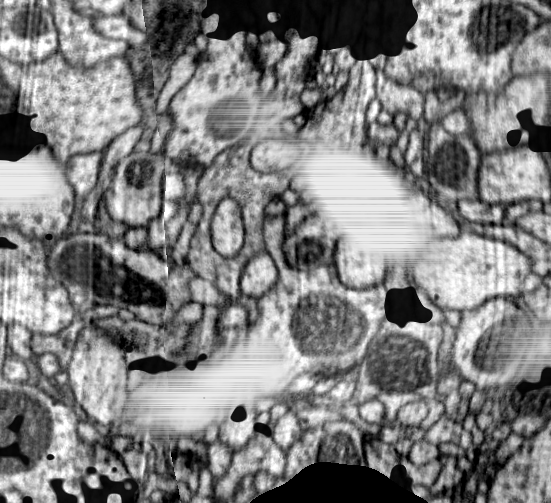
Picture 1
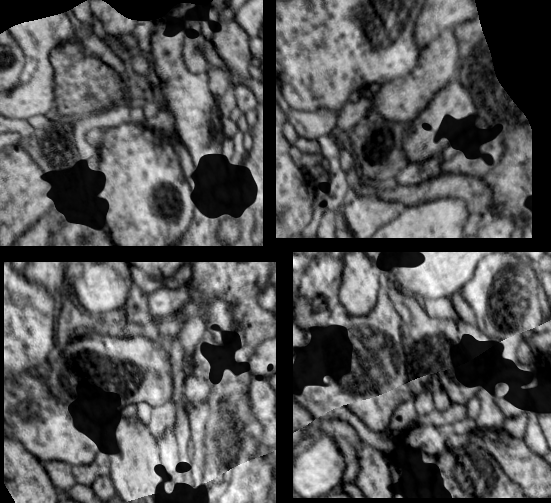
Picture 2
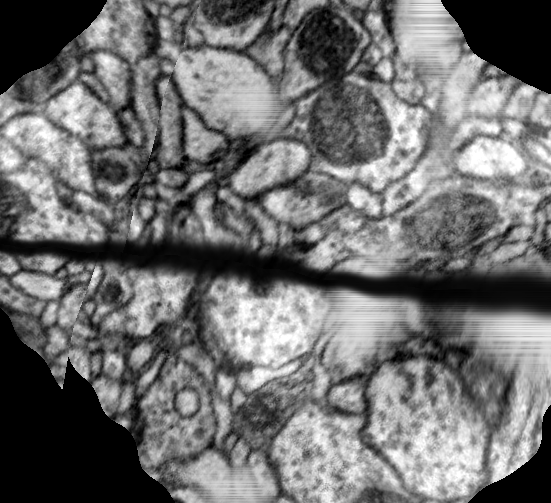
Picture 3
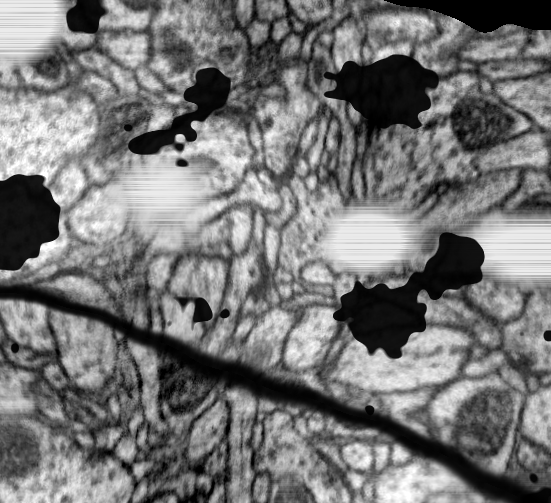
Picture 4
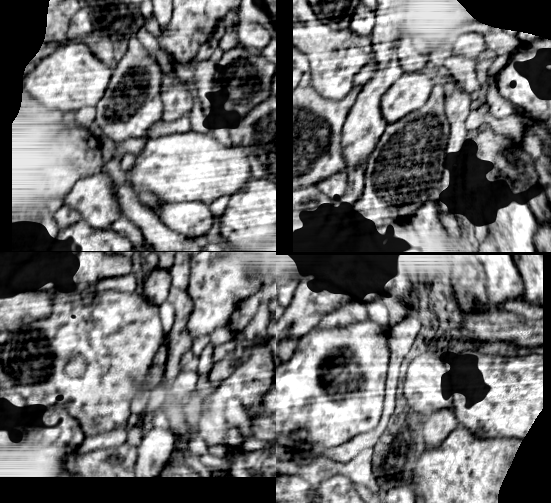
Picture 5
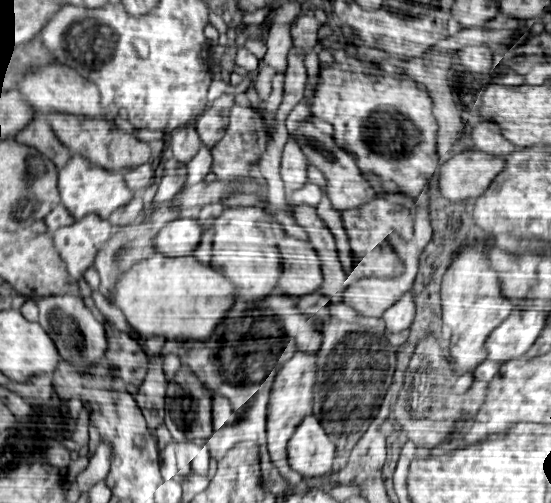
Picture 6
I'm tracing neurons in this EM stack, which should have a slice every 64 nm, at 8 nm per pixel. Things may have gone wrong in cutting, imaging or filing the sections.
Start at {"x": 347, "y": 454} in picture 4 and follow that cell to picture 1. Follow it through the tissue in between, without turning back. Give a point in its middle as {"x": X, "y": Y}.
{"x": 413, "y": 414}

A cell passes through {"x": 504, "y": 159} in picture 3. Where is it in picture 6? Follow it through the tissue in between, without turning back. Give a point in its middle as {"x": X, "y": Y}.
{"x": 309, "y": 451}

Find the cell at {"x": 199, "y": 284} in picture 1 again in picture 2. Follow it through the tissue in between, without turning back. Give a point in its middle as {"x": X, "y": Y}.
{"x": 196, "y": 391}

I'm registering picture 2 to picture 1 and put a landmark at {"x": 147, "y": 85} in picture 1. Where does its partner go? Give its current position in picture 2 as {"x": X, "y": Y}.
{"x": 53, "y": 158}

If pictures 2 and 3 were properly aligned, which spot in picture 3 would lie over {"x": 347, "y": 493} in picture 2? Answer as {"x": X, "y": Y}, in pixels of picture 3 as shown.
{"x": 506, "y": 127}

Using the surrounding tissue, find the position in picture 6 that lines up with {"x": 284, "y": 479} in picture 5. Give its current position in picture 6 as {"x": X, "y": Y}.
{"x": 357, "y": 32}

